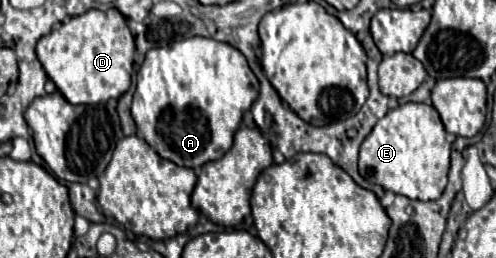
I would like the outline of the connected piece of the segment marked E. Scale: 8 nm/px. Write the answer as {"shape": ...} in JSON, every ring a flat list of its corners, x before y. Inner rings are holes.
{"shape":[[407,102,389,110,371,130,371,134,363,140,359,150,359,174,381,186,383,190,391,190,395,194,407,196,409,200,437,200,445,186,447,186,447,172,449,172,449,152,451,144,447,142,447,132,441,124,437,110,431,104,415,104]]}

